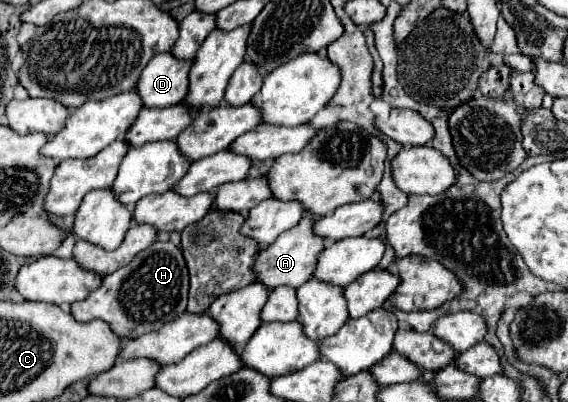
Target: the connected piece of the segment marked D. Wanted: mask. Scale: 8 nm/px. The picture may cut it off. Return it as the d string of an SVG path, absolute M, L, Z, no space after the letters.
M171 53L155 55L137 81L143 107L171 107L187 95L187 73L193 61L179 61Z

